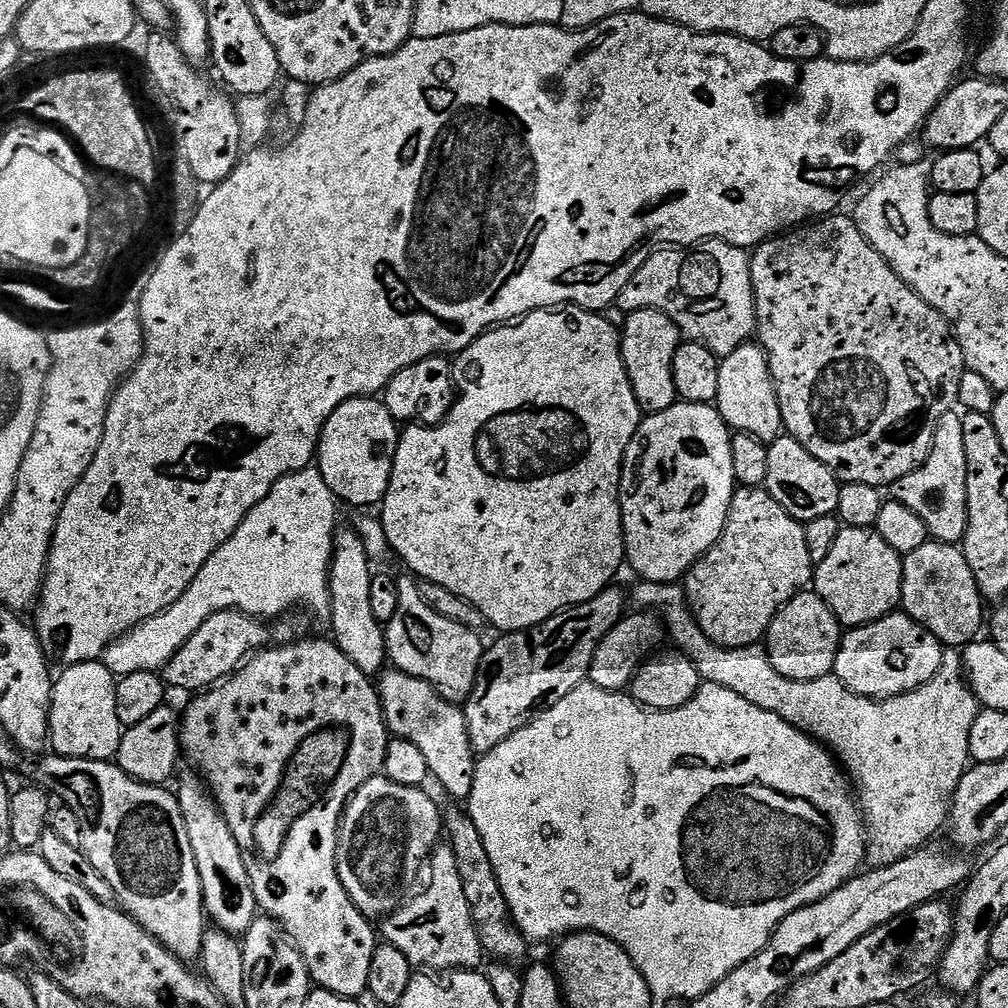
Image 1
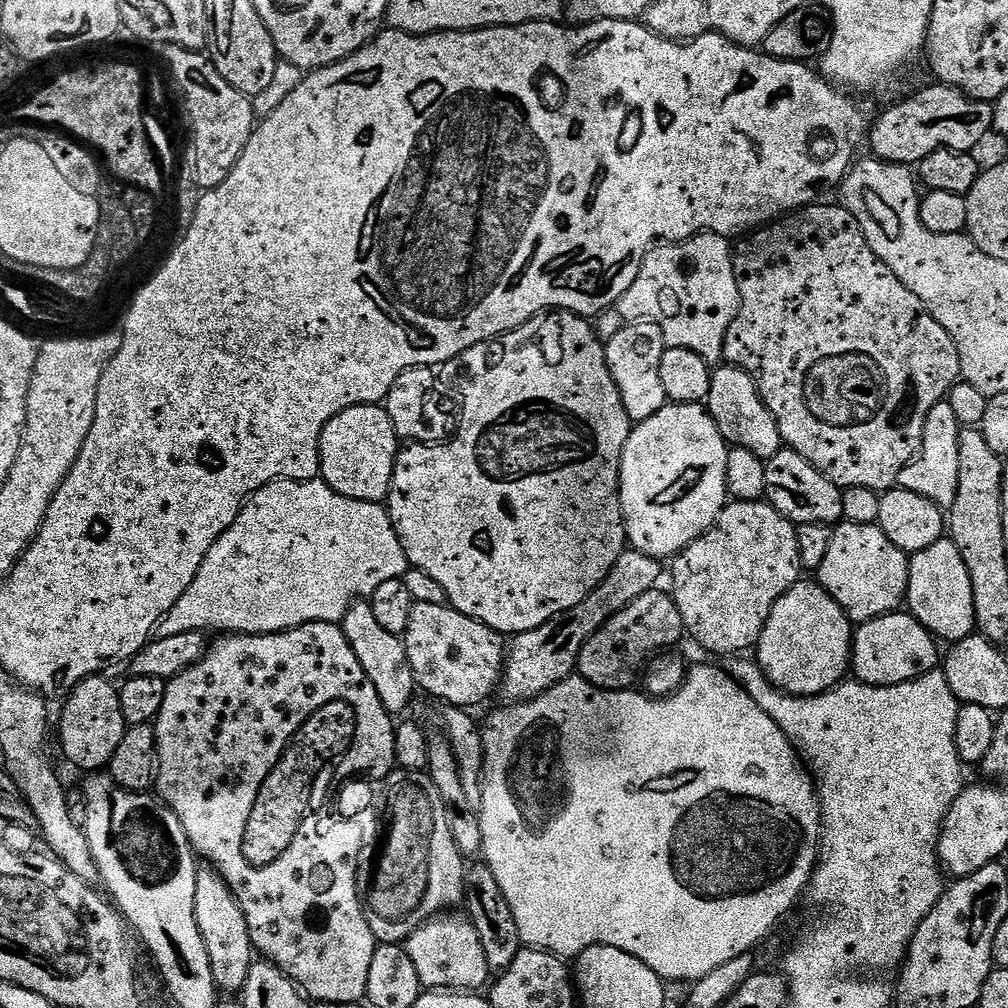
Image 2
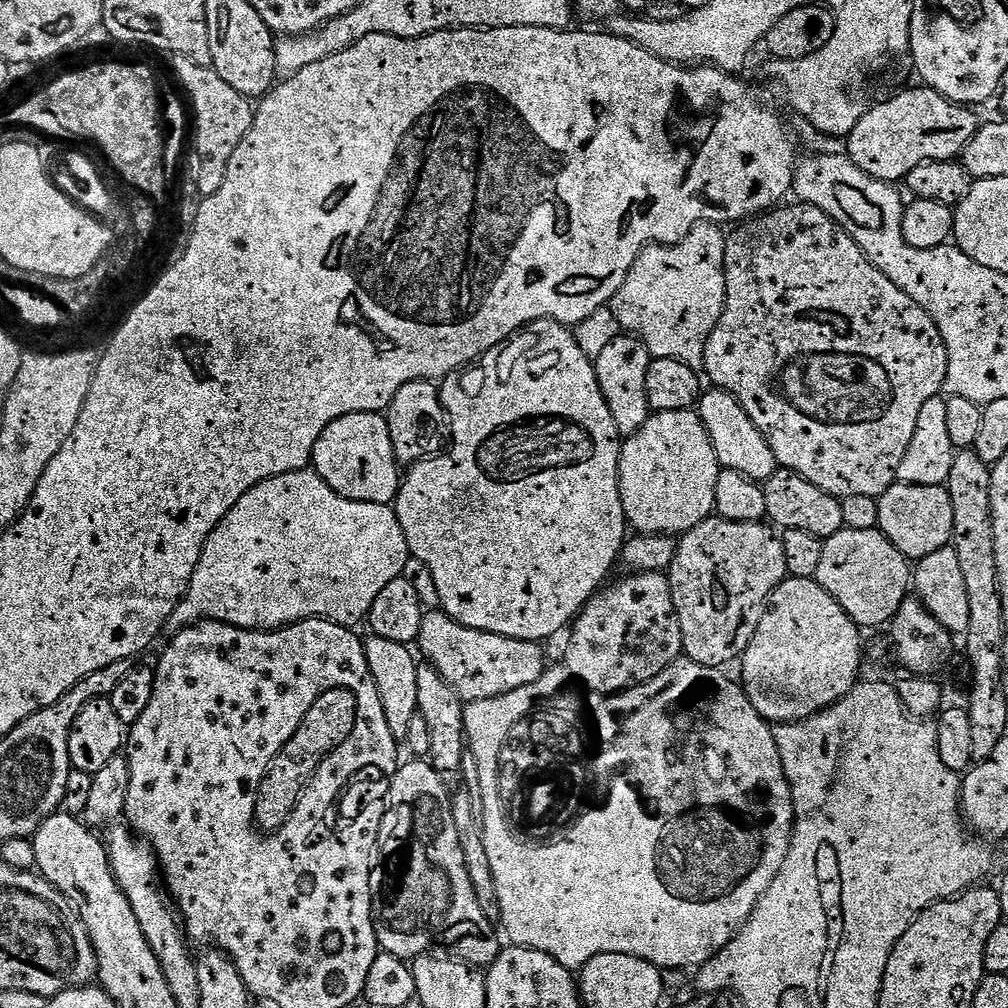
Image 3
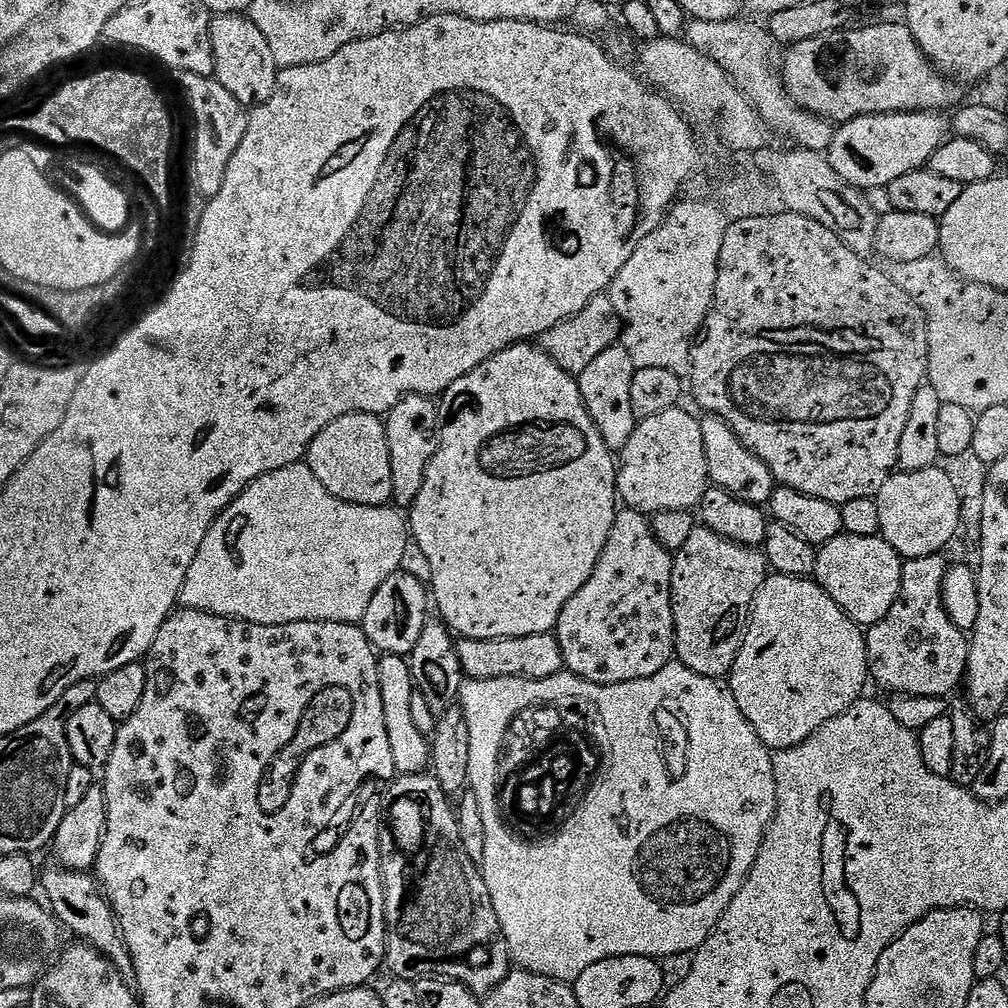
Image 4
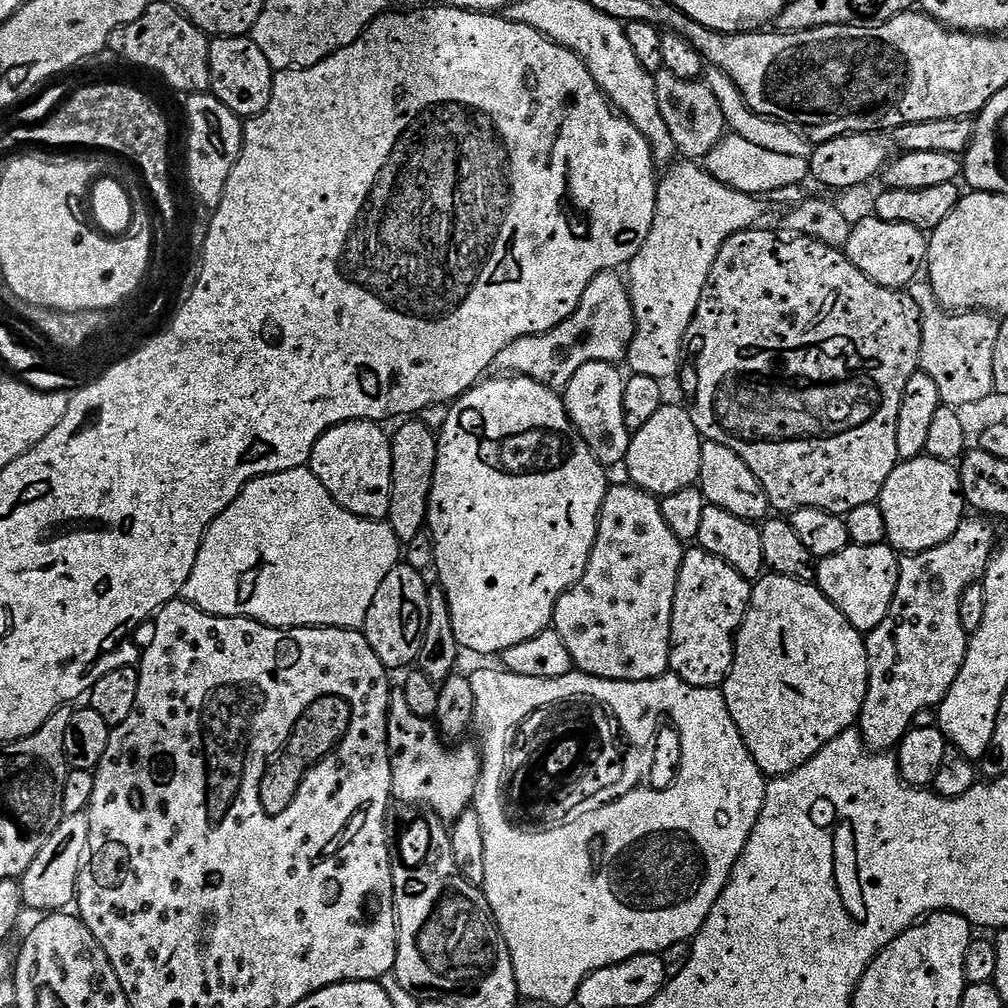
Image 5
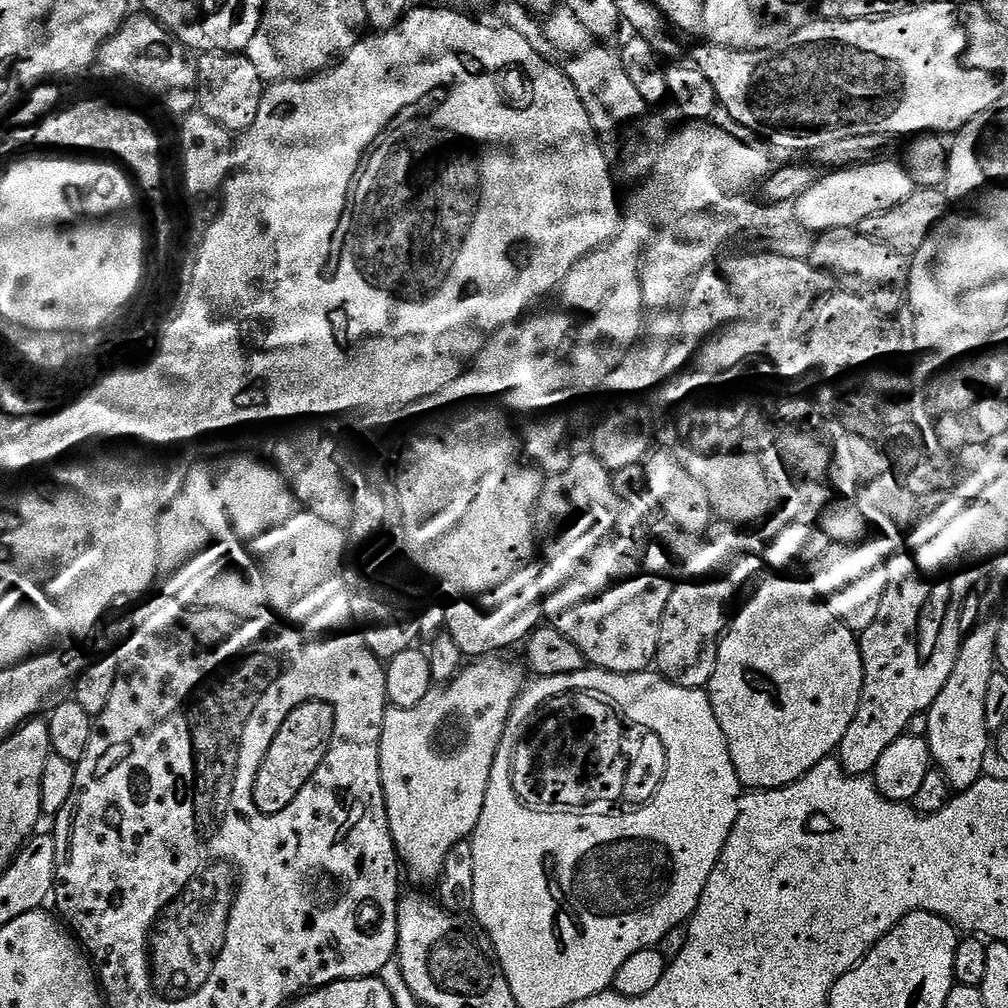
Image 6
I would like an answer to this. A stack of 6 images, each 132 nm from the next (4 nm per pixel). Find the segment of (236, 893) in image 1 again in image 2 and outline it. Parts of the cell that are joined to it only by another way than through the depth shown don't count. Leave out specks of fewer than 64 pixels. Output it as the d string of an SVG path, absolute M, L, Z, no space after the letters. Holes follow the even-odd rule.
M210 866L197 869L195 880L195 917L206 943L210 957L211 973L219 991L236 994L243 991L250 966L254 963L254 949L250 930L246 926L246 916L230 891L228 884Z

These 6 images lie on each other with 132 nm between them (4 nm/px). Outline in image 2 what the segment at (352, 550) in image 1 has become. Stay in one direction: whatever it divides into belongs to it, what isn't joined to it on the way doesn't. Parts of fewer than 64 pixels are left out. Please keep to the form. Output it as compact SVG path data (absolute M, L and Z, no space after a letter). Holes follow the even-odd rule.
M367 599L357 600L350 606L342 621L342 627L352 652L358 656L362 664L363 679L368 679L372 683L373 690L376 691L375 699L379 707L389 714L406 711L412 695L417 695L418 685L403 639L390 634L390 630L385 630L379 624L378 618L374 618L374 610Z

